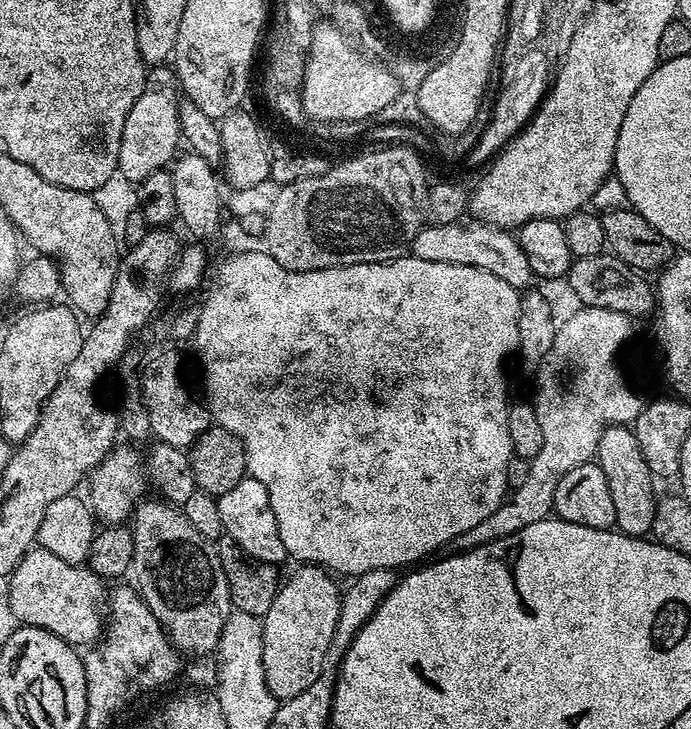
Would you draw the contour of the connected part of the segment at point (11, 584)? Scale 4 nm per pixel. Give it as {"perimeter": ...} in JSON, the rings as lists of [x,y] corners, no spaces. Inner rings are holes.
{"perimeter":[[[39,546],[28,549],[18,562],[10,576],[8,576],[8,604],[14,617],[21,625],[29,628],[50,630],[50,634],[58,634],[67,644],[73,646],[92,646],[101,639],[102,629],[106,620],[100,616],[100,607],[106,604],[106,584],[98,574],[94,574],[87,566],[62,562],[58,554],[50,554],[50,550]]]}

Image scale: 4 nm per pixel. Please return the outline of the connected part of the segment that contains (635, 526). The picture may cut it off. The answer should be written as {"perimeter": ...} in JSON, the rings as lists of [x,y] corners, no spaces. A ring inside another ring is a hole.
{"perimeter":[[[613,424],[605,428],[602,438],[598,438],[598,450],[594,460],[600,465],[602,474],[606,474],[606,486],[610,486],[610,498],[614,502],[615,527],[628,536],[647,537],[652,531],[656,513],[657,481],[650,466],[646,466],[646,458],[642,458],[642,450],[638,450],[635,431],[624,424]]]}

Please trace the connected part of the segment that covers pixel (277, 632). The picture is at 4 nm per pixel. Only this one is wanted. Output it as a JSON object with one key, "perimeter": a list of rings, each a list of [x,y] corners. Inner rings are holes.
{"perimeter":[[[304,564],[288,581],[279,585],[276,597],[262,617],[262,667],[265,670],[265,685],[276,701],[283,702],[302,694],[306,686],[314,686],[320,676],[325,675],[324,663],[330,660],[332,639],[338,626],[340,613],[341,585],[336,585],[337,577],[329,569],[315,564]]]}

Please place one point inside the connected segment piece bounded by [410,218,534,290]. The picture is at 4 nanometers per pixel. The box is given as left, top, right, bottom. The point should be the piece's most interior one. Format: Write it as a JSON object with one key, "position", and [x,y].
{"position":[491,248]}

